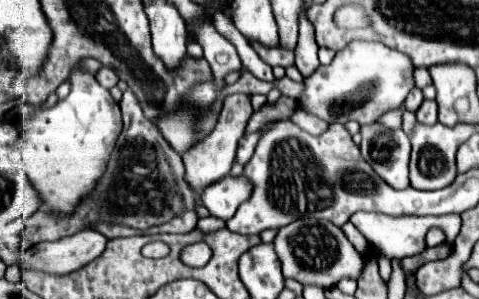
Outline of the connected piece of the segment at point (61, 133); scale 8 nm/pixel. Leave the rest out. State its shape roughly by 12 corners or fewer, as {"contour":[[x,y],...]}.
{"contour":[[92,72],[26,122],[24,172],[46,210],[74,212],[120,132]]}

